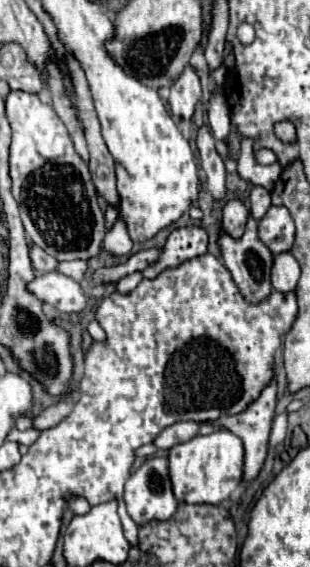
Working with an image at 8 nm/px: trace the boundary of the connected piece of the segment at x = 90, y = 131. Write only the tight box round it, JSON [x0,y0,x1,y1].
[69,55,119,211]

